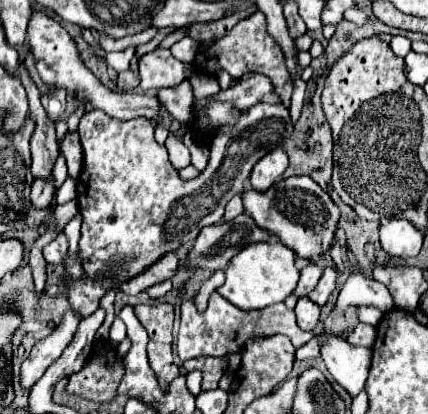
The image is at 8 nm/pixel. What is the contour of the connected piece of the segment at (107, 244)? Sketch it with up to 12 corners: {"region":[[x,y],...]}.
{"region":[[252,105],[184,181],[154,123],[98,109],[84,157],[82,317],[122,281],[220,223],[294,125]]}

